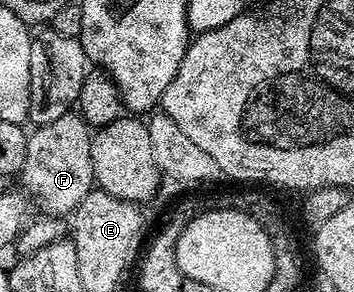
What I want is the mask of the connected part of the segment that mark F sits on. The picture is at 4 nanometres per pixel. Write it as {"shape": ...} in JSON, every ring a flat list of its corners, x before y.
{"shape":[[70,109,63,117,55,117,55,121,34,126,32,130,27,141,27,161,23,161,19,176,20,186,35,203,37,198,44,214,68,216,77,210,79,201,83,201,95,187,91,165,91,128,80,113]]}

